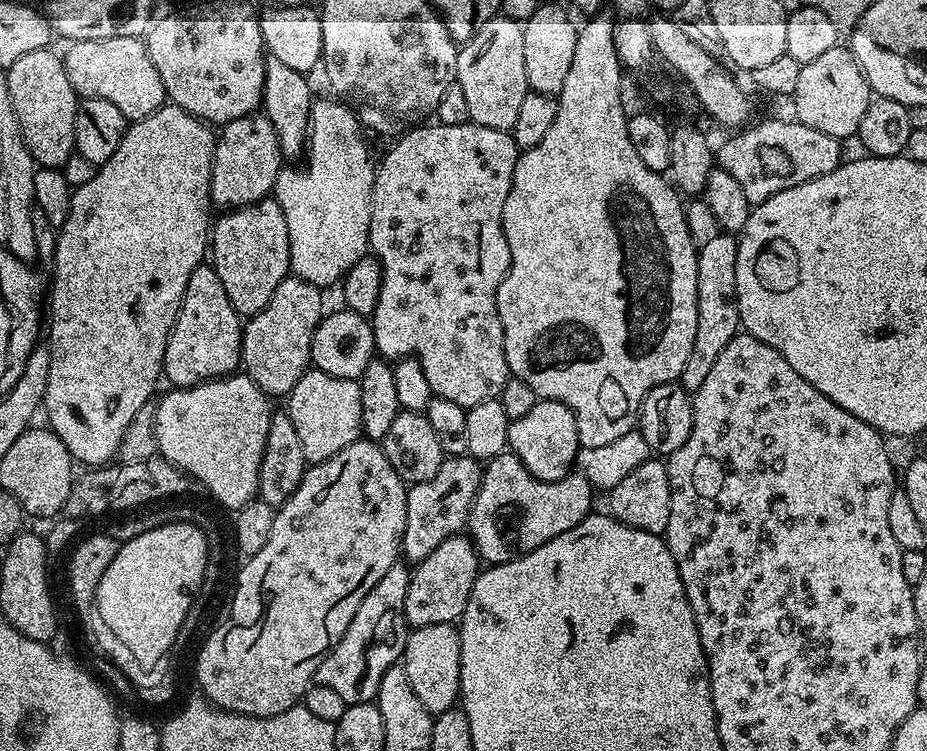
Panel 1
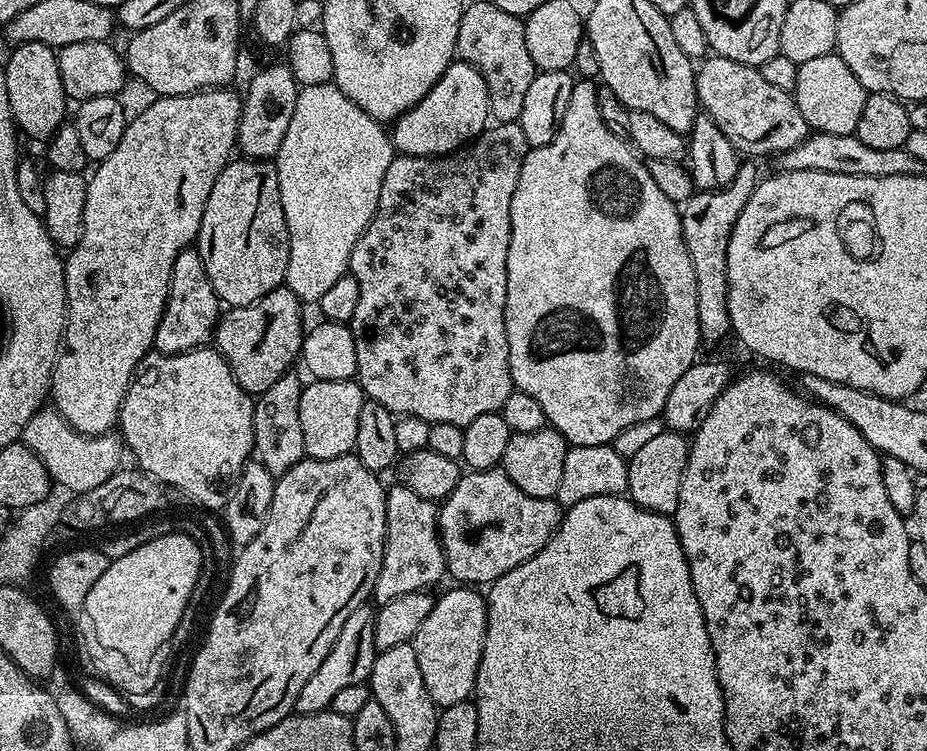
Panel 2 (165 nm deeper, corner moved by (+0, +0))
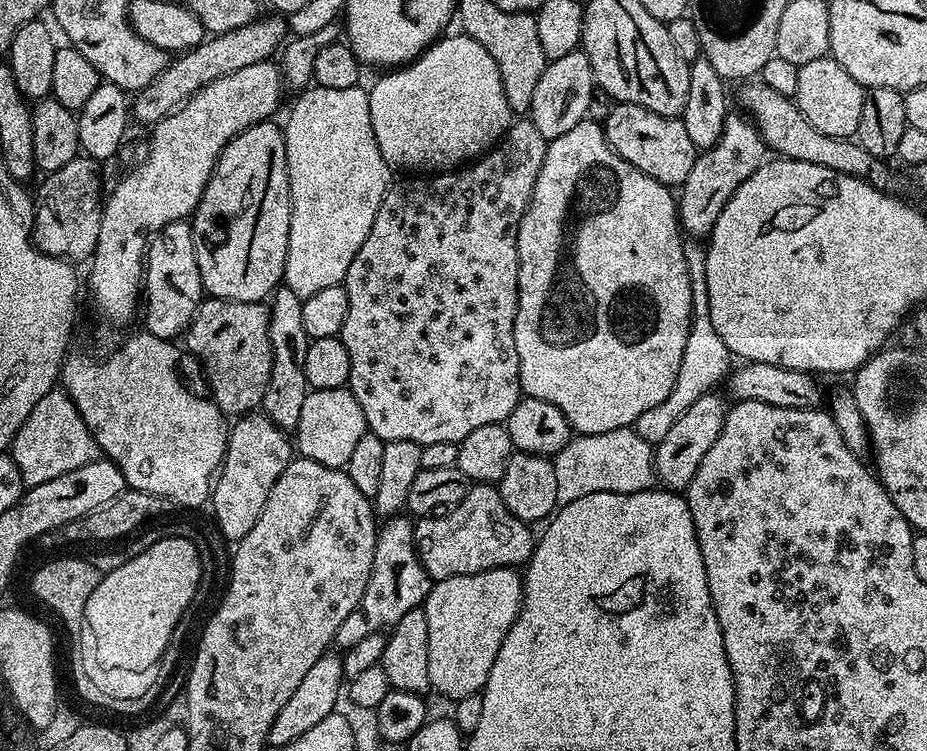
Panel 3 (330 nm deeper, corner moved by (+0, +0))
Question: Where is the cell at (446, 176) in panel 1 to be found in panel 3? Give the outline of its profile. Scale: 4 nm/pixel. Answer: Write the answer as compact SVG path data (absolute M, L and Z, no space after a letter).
M516 118L508 125L508 131L504 133L499 143L475 162L451 172L428 174L423 178L397 179L382 198L382 206L378 206L378 214L374 214L374 226L370 226L370 234L366 234L366 242L362 242L362 250L354 254L354 262L350 262L343 282L348 295L348 309L346 322L339 334L350 354L347 387L352 389L358 406L362 406L368 431L374 433L379 440L385 442L405 440L421 446L430 442L459 444L466 438L466 434L478 430L478 426L504 424L510 410L518 406L522 393L518 350L514 346L514 318L518 310L518 246L516 243L518 226L534 194L534 182L538 182L538 170L542 170L547 149L548 141L542 134L538 134L538 126L534 126L531 118Z

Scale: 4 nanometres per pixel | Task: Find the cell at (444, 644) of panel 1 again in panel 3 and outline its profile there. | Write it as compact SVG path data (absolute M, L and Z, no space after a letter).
M491 568L478 574L462 574L435 581L422 605L426 626L430 629L429 685L437 688L442 695L449 696L452 702L480 692L490 678L490 666L494 666L494 658L498 658L498 650L502 650L502 642L510 626L514 626L523 600L524 581L516 568Z

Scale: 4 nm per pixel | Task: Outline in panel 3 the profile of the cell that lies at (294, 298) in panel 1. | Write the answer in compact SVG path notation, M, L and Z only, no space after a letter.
M205 298L188 323L182 340L200 359L208 375L211 399L228 418L239 418L259 409L264 402L266 382L270 382L272 343L270 342L269 305L261 302L234 302Z

